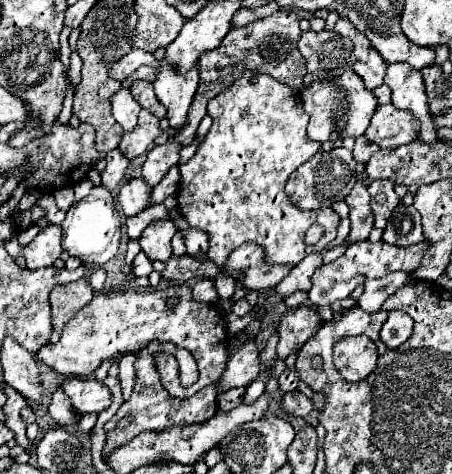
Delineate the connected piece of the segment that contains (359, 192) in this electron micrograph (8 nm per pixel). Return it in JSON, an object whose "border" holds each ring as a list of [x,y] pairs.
{"border":[[[362,179],[356,181],[352,191],[346,195],[344,203],[350,207],[350,235],[346,237],[346,243],[356,243],[356,241],[366,241],[372,227],[374,227],[374,217],[370,209],[370,195],[366,191],[366,185]]]}

